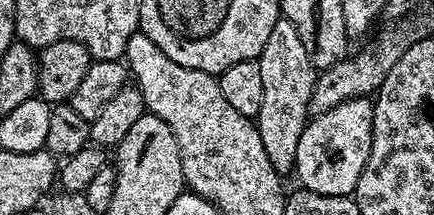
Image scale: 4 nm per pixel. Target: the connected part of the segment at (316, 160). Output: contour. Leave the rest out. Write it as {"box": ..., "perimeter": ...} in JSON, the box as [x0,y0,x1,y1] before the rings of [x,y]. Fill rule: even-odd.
{"box":[294,97,374,196],"perimeter":[[[370,97],[350,98],[345,104],[337,104],[337,108],[314,115],[308,121],[301,140],[297,140],[294,168],[306,189],[329,196],[354,195],[357,180],[361,180],[361,172],[369,160],[374,111]]]}

